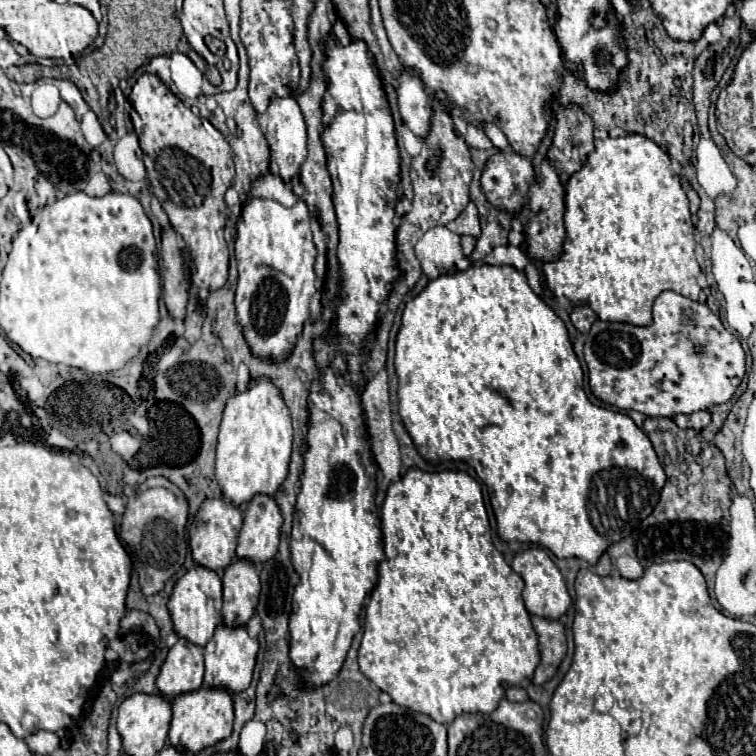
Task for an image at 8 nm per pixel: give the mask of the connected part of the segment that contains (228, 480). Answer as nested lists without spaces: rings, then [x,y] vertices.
[[[261,378],[259,382],[249,384],[245,392],[235,392],[223,412],[215,460],[215,476],[223,498],[241,510],[257,494],[275,498],[289,474],[291,446],[293,428],[289,408],[285,406],[281,392],[269,380]]]

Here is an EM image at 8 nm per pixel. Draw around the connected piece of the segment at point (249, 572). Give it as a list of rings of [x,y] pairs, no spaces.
[[[235,560],[223,572],[223,624],[245,626],[255,614],[259,600],[259,574],[257,568],[247,560]]]

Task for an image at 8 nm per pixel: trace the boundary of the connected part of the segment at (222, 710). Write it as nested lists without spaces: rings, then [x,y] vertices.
[[[199,688],[195,692],[177,696],[171,704],[173,720],[167,734],[169,746],[175,746],[179,750],[187,750],[191,754],[199,754],[203,748],[213,746],[225,738],[231,736],[233,726],[233,700],[225,690],[219,688]]]

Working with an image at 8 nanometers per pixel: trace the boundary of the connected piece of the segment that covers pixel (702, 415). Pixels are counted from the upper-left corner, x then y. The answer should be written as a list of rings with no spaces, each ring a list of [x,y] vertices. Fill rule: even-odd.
[[[706,410],[695,412],[687,416],[681,414],[681,416],[675,417],[675,423],[677,424],[677,426],[679,426],[679,428],[691,428],[695,431],[703,430],[706,426],[709,425],[710,422],[711,414]]]

